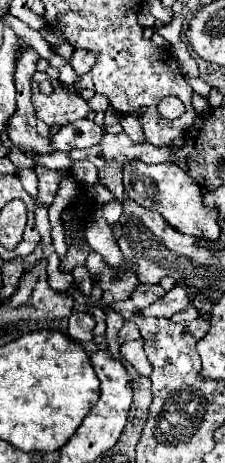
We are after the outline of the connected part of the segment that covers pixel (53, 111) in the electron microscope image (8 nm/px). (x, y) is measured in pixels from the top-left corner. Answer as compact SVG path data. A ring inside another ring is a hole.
M35 72L31 78L31 88L33 88L33 106L35 106L35 116L37 120L43 120L47 126L65 126L71 120L85 118L89 114L89 104L83 96L75 92L67 92L57 80L49 79L45 72ZM50 80L54 90L51 96L45 96L39 92L39 82Z

